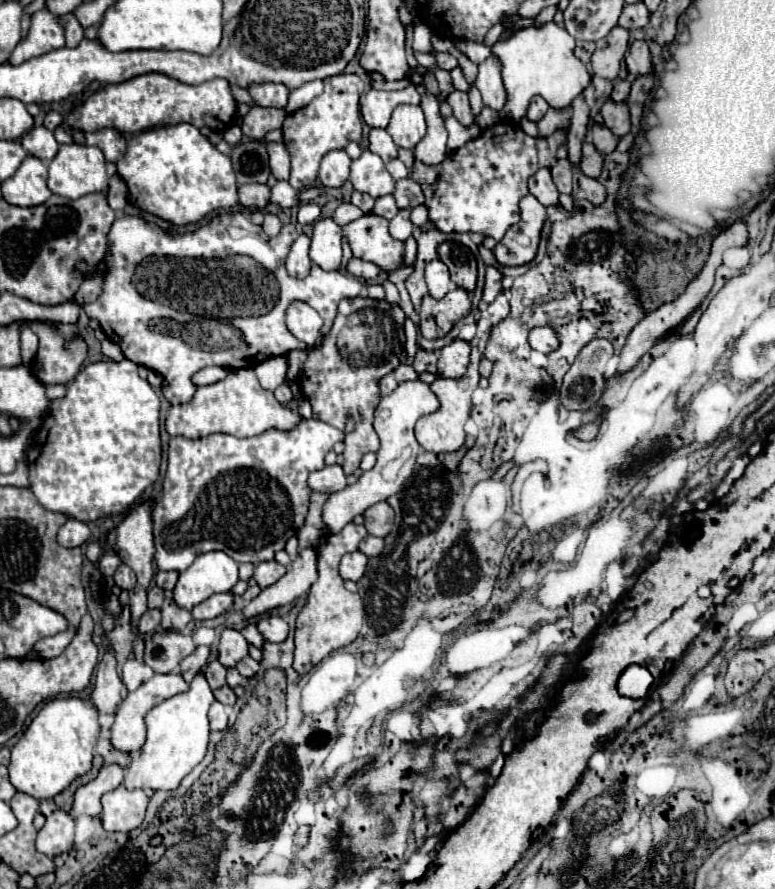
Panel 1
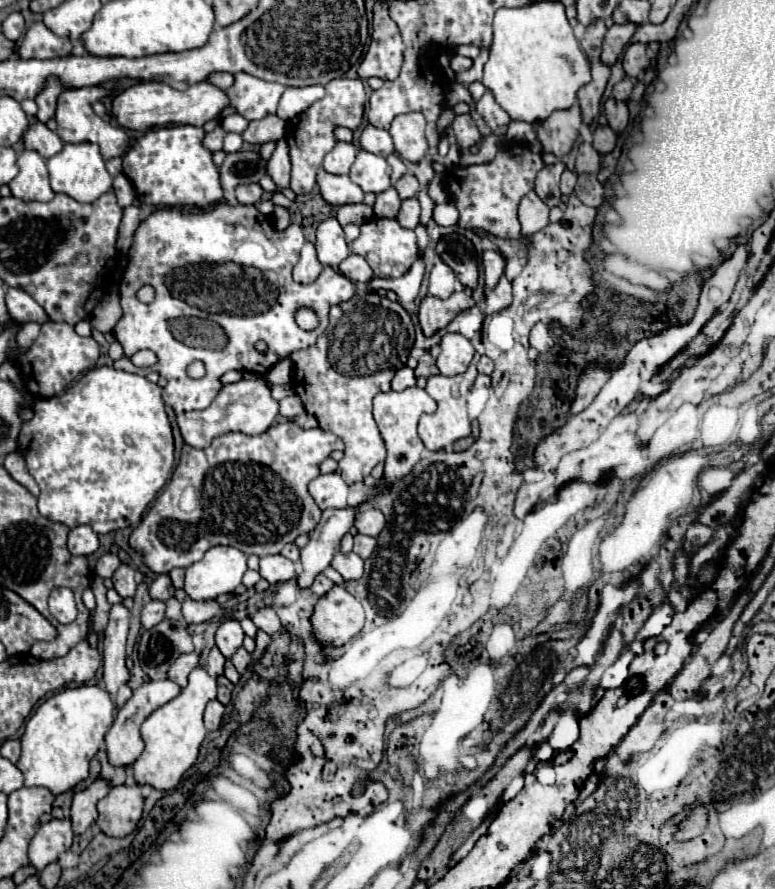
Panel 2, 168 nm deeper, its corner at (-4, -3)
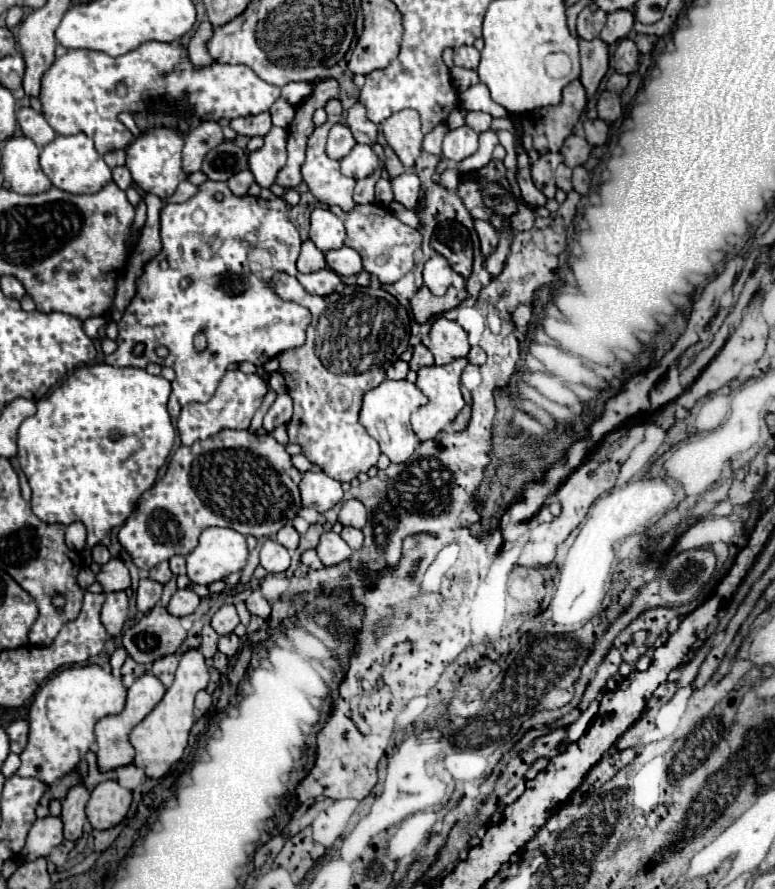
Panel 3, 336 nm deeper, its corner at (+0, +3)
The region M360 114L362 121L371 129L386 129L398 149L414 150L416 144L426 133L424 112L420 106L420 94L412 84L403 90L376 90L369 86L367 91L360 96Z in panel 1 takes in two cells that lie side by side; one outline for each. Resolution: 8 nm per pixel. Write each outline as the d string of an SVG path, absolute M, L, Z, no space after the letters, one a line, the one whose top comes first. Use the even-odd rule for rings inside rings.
M412 84L403 90L376 90L369 86L360 96L360 114L362 121L371 129L387 129L393 109L399 104L420 105L420 94Z
M399 104L393 109L386 131L398 149L414 150L426 133L426 121L420 105Z

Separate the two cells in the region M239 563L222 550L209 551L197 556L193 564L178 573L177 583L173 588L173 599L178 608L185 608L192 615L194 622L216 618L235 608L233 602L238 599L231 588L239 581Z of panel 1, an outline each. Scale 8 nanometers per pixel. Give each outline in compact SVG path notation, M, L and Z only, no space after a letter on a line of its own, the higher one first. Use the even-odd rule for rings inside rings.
M222 550L197 556L187 570L178 573L172 600L190 613L212 594L229 592L240 579L239 565Z
M233 592L216 593L209 596L209 599L204 603L197 605L196 608L190 612L194 622L205 621L209 618L216 618L216 616L222 615L224 612L228 612L230 609L235 608L236 604L233 602L238 599Z

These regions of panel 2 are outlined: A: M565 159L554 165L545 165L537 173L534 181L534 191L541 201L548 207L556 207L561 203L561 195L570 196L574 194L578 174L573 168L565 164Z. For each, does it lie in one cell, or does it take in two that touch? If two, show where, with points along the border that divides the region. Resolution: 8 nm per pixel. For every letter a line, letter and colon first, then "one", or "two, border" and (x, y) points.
A: two, border (567, 165), (559, 177), (559, 190), (561, 194)

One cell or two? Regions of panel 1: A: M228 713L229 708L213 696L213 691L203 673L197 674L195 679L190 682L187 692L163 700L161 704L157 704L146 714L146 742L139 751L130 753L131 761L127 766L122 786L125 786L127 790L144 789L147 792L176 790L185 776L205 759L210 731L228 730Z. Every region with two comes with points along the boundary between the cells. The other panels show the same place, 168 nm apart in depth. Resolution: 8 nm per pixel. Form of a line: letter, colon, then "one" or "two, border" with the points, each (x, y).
A: two, border (216, 699), (207, 710), (210, 730)

